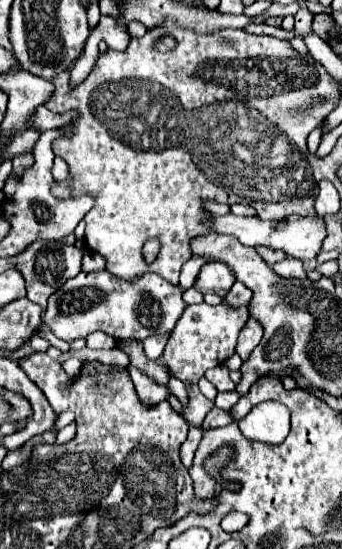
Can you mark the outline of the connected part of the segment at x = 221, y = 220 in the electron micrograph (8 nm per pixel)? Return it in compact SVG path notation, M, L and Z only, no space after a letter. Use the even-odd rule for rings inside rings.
M214 215L208 225L216 231L216 233L226 233L226 235L234 235L240 239L240 243L244 245L266 245L272 249L280 249L284 251L288 257L296 257L296 259L316 259L316 255L322 249L322 241L326 237L326 225L324 219L320 215L314 217L300 217L300 215L290 215L282 221L262 221L258 217L236 217L236 215Z

